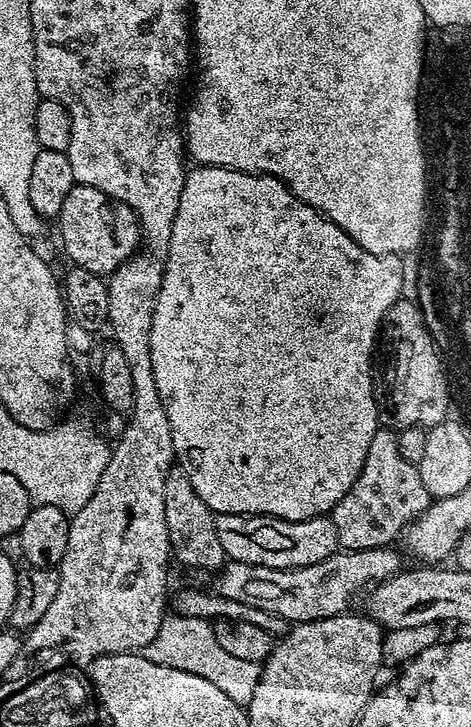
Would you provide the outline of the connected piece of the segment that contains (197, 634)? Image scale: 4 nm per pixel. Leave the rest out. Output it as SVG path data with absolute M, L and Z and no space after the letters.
M175 614L165 615L162 626L158 626L158 634L150 638L150 642L142 649L142 654L150 662L158 662L158 666L170 666L170 670L186 670L186 674L198 674L198 678L206 678L230 702L238 702L247 706L250 698L254 698L254 686L258 686L261 665L246 662L242 658L232 656L214 638L213 621L202 618L186 618Z

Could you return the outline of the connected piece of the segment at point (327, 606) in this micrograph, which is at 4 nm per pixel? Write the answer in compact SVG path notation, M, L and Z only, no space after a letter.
M392 546L367 548L357 552L338 550L333 556L314 566L301 568L271 568L228 560L223 565L214 588L233 602L243 602L258 610L270 610L270 614L278 614L290 622L301 624L311 620L325 620L331 616L345 615L351 609L348 607L351 606L352 599L360 591L363 593L401 571L402 564L396 550Z

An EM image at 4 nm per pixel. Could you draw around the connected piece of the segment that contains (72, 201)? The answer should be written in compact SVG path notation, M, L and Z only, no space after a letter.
M73 184L70 194L66 194L66 202L62 202L58 223L60 223L60 240L64 243L65 254L72 259L71 263L77 268L90 270L105 278L111 276L114 270L118 270L122 262L129 260L142 243L140 222L130 210L130 206L118 202L113 196L102 194L102 190L94 190L94 186Z

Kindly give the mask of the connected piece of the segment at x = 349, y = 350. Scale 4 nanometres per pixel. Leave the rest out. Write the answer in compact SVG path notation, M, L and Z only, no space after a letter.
M205 164L205 165L203 165L203 166L196 166L196 167L193 167L193 169L194 169L194 170L193 170L193 172L192 172L192 169L191 169L191 171L189 171L189 172L188 172L188 173L187 173L187 175L185 175L185 177L184 177L184 185L183 185L183 186L182 186L182 198L181 198L181 199L180 199L180 201L179 201L179 202L178 202L178 214L174 214L174 226L173 226L173 227L172 227L172 229L171 229L171 230L170 230L170 246L169 246L169 247L168 247L168 256L167 256L167 257L166 257L166 259L165 259L165 260L164 260L164 277L163 277L163 278L162 278L162 286L161 286L161 287L160 287L160 289L159 289L159 290L158 290L158 298L157 298L157 299L156 299L156 305L155 305L155 306L154 306L154 322L153 322L153 323L152 323L152 325L151 325L151 326L150 326L150 363L151 363L151 365L153 365L153 366L154 366L154 383L156 383L156 384L157 384L157 386L158 386L158 398L162 398L162 406L166 406L166 418L170 418L170 430L171 430L171 431L172 431L172 437L173 437L173 438L174 438L174 450L175 450L175 451L176 451L176 459L175 459L175 463L176 463L176 464L177 464L177 465L178 465L178 466L179 466L179 468L180 468L180 469L181 469L181 470L182 470L182 471L183 471L183 472L184 472L184 473L185 473L185 474L186 474L186 478L190 478L190 486L194 486L194 490L198 490L198 498L202 498L202 502L206 502L206 506L207 506L207 507L208 507L208 509L210 509L210 511L211 511L211 512L213 512L213 513L214 513L214 514L219 514L219 513L221 513L221 512L225 512L225 513L226 513L226 514L242 514L242 515L243 515L243 516L273 516L273 517L274 517L274 518L278 518L278 519L279 519L279 520L309 520L309 519L310 519L310 518L314 518L314 517L315 517L315 516L327 516L327 515L329 515L329 513L331 513L331 511L332 511L332 508L333 508L333 507L334 507L334 505L335 505L335 504L337 504L337 502L338 502L338 501L340 501L340 499L341 499L341 498L342 498L342 497L344 497L344 495L345 495L345 494L346 494L346 490L350 490L350 486L354 486L354 482L355 482L355 481L356 481L356 479L357 479L357 478L358 478L358 474L359 474L359 473L360 473L360 471L361 471L361 470L362 470L362 462L366 462L366 454L367 454L367 453L368 453L368 451L369 451L369 450L370 450L370 438L374 438L374 434L375 434L375 433L376 433L376 429L377 429L377 427L378 427L378 421L376 421L376 392L375 392L375 390L374 390L374 389L372 389L372 351L374 351L374 350L375 350L375 348L376 348L376 335L378 335L378 334L379 334L379 332L380 332L380 323L381 323L381 324L382 324L382 325L383 325L383 324L384 324L384 323L385 323L385 320L386 320L386 317L387 317L387 314L388 314L388 311L389 311L389 310L390 310L390 306L394 306L394 302L395 302L395 301L396 301L396 300L398 300L398 299L401 299L401 297L400 297L400 291L401 291L401 290L402 290L402 286L403 286L403 282L404 282L404 280L405 280L405 279L406 279L406 275L405 275L405 272L404 272L404 268L403 268L403 266L402 266L402 264L401 264L401 257L398 257L398 256L375 256L375 255L374 255L374 254L370 254L370 253L369 253L369 252L367 252L367 251L366 251L366 250L362 250L362 246L358 246L358 242L354 242L354 238L350 238L350 234L346 234L346 233L345 233L345 232L344 232L344 231L343 231L343 230L341 230L341 228L340 228L340 227L338 227L338 226L337 226L337 224L335 224L335 223L334 223L334 222L330 222L330 221L329 221L329 220L328 220L328 219L326 219L326 217L324 217L324 216L323 216L323 214L321 214L321 212L319 212L319 211L318 211L318 210L314 210L314 209L313 209L313 208L312 208L312 207L310 207L310 205L308 205L308 204L307 204L307 203L306 203L306 202L302 202L302 201L301 201L301 200L299 200L299 198L297 198L297 196L296 196L296 195L294 195L294 194L293 194L293 193L292 193L292 192L291 192L291 191L290 191L290 189L289 189L289 188L288 188L288 187L287 187L287 186L285 186L285 185L284 185L284 184L283 184L283 183L282 183L282 181L281 181L281 180L280 180L280 179L278 179L278 177L276 177L276 176L266 176L266 175L263 175L263 174L257 174L257 173L255 173L255 172L239 172L239 171L238 171L238 170L234 170L234 169L233 169L233 168L219 168L219 167L218 167L218 166L214 166L214 165L213 165L213 164Z

